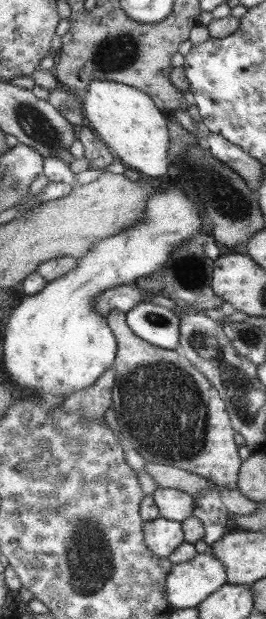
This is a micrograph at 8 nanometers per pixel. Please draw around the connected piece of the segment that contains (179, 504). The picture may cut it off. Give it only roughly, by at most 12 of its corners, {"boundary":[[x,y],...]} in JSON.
{"boundary":[[158,487],[158,516],[180,523],[196,506],[189,493]]}

